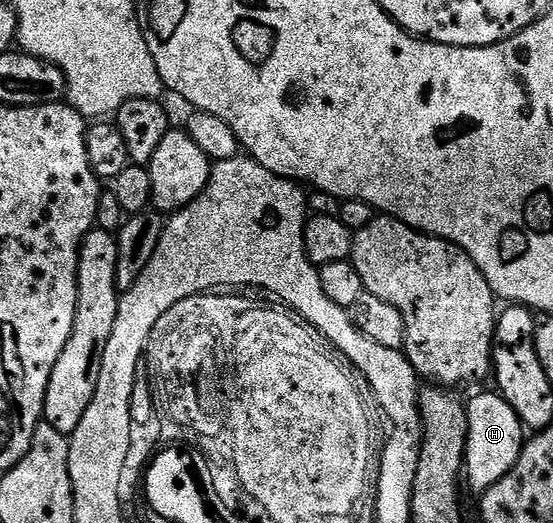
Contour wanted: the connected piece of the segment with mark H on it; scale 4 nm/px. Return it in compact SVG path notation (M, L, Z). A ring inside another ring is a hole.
M496 391L483 392L468 399L467 442L464 458L465 482L476 494L482 494L499 483L520 458L525 441L523 422L512 406Z

